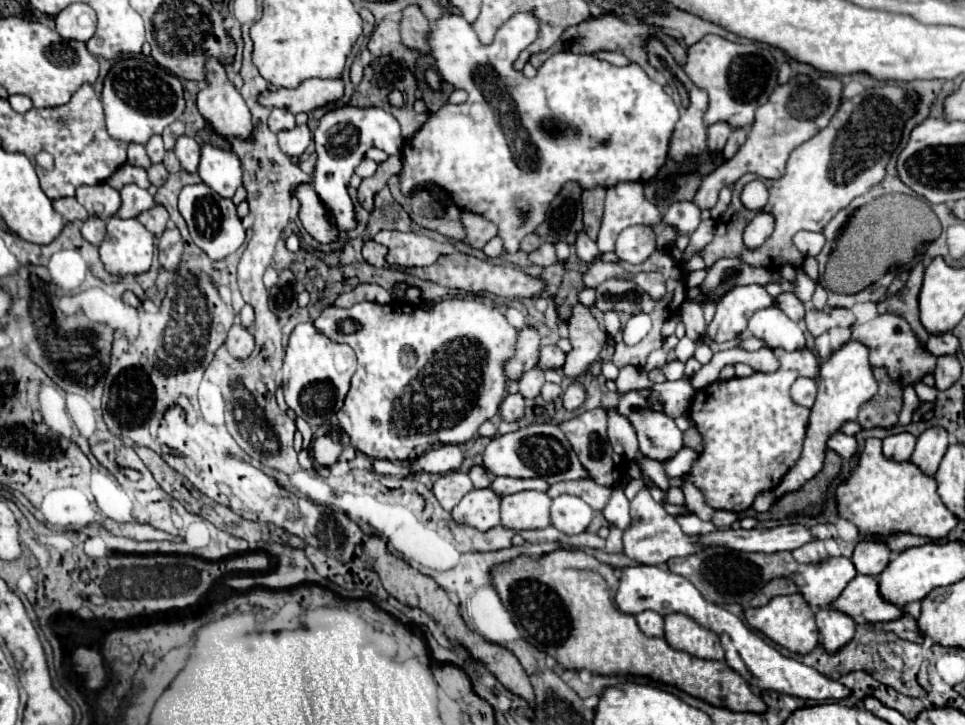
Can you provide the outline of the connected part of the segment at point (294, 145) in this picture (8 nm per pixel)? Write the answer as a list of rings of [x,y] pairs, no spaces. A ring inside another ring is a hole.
[[[296,126],[294,130],[284,130],[278,134],[278,146],[288,156],[302,156],[312,140],[308,126]]]

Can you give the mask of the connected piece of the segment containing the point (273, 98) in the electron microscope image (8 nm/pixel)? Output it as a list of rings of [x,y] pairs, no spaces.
[[[312,78],[304,80],[298,88],[272,88],[268,94],[260,96],[260,102],[264,106],[276,106],[286,108],[292,114],[300,112],[312,112],[316,108],[326,108],[334,102],[338,102],[344,96],[344,84],[342,80],[322,80]]]

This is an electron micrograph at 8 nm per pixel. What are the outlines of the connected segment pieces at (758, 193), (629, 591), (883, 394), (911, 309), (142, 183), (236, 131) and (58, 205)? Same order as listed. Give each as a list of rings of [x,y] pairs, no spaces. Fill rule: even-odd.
[[[761,181],[748,183],[741,194],[741,201],[744,206],[753,211],[759,211],[767,203],[769,197],[768,189]]]
[[[634,566],[620,570],[620,588],[616,594],[616,604],[626,614],[638,614],[644,610],[654,610],[662,616],[666,614],[686,614],[700,626],[712,630],[718,634],[722,648],[726,652],[726,664],[736,670],[752,688],[766,692],[780,692],[788,696],[796,696],[802,700],[842,700],[850,696],[850,690],[840,684],[838,680],[832,680],[818,670],[812,670],[810,666],[804,666],[802,662],[794,658],[782,656],[776,648],[766,644],[762,638],[758,638],[738,616],[730,614],[728,610],[720,608],[718,604],[712,604],[704,600],[704,596],[696,590],[692,582],[688,582],[682,576],[672,574],[666,568],[658,566]]]
[[[874,368],[874,378],[878,382],[878,392],[872,400],[864,402],[864,406],[860,408],[860,416],[858,422],[864,430],[870,428],[894,428],[898,424],[898,414],[902,410],[902,388],[896,386],[886,370]],[[880,376],[880,378],[876,378]]]
[[[916,264],[914,270],[910,272],[908,282],[904,284],[904,288],[896,296],[890,296],[888,300],[882,298],[878,302],[878,312],[892,312],[892,314],[902,316],[910,324],[920,346],[924,348],[926,340],[928,340],[928,332],[920,324],[920,316],[918,316],[918,294],[920,294],[922,278],[924,278],[924,266]]]
[[[128,164],[120,166],[120,170],[116,170],[116,174],[112,174],[112,178],[108,178],[108,184],[116,186],[116,190],[120,190],[126,184],[136,184],[140,188],[148,188],[150,186],[146,170],[140,170],[136,166],[128,166]]]
[[[210,58],[208,66],[206,66],[206,86],[198,94],[198,110],[200,110],[202,118],[214,128],[216,134],[220,134],[224,138],[252,140],[252,134],[254,134],[252,114],[250,114],[246,102],[242,100],[242,96],[238,94],[238,90],[234,88],[234,84],[228,80],[226,68],[220,66],[220,62],[216,62],[214,58]]]
[[[58,198],[54,200],[54,210],[58,214],[62,214],[62,218],[66,222],[74,222],[74,220],[86,220],[90,214],[86,212],[86,208],[82,204],[78,204],[76,198]]]

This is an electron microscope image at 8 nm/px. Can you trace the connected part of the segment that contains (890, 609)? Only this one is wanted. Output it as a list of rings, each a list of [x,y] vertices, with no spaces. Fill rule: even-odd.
[[[864,574],[852,578],[852,582],[848,582],[848,586],[830,604],[830,608],[848,614],[856,624],[888,622],[900,618],[904,612],[902,608],[888,604],[884,598],[880,598],[878,578]]]

